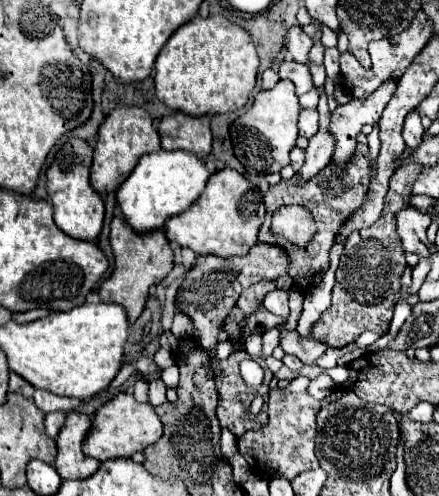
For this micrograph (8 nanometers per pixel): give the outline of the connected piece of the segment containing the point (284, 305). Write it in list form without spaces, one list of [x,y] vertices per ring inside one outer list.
[[[275,288],[273,292],[269,292],[269,294],[265,296],[263,304],[265,304],[265,308],[267,308],[269,312],[287,318],[287,316],[289,316],[289,302],[287,302],[287,300],[289,300],[287,290],[279,290],[279,288]]]

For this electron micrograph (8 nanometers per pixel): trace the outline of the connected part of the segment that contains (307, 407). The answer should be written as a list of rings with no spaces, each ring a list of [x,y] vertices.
[[[271,390],[271,418],[269,422],[255,432],[247,432],[239,438],[237,448],[251,466],[253,474],[259,474],[267,480],[287,478],[293,480],[305,470],[319,468],[315,456],[315,418],[321,408],[321,402],[311,398],[307,392],[293,394],[287,392],[281,398],[281,390]]]

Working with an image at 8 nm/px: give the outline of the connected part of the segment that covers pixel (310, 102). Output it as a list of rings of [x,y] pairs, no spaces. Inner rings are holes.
[[[313,86],[307,94],[299,96],[299,102],[301,102],[301,108],[317,108],[317,102],[319,102],[319,94],[321,90],[317,86]]]

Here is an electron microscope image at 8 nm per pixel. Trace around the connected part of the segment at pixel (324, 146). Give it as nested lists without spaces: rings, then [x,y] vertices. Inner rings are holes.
[[[325,96],[321,98],[321,104],[319,104],[319,130],[317,134],[309,140],[309,148],[305,150],[307,154],[307,162],[303,164],[303,168],[297,172],[299,176],[303,176],[305,180],[313,178],[319,170],[323,170],[329,162],[331,162],[331,156],[333,156],[333,150],[335,150],[335,138],[331,136],[331,130],[329,130],[329,124],[331,124],[331,112],[325,104]]]

